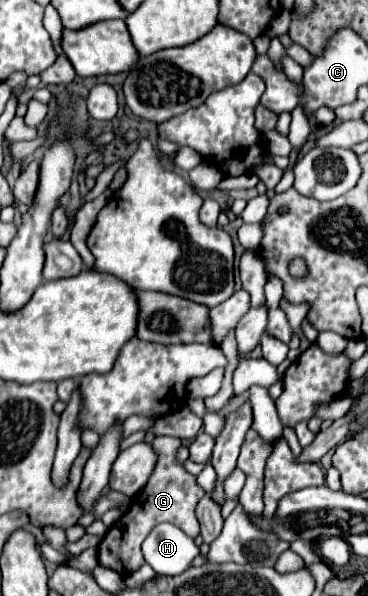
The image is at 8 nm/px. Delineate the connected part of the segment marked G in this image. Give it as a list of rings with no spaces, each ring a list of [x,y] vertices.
[[[155,437],[151,443],[157,453],[155,469],[145,485],[145,489],[133,497],[131,507],[109,527],[107,535],[97,547],[97,559],[99,565],[105,569],[111,569],[115,573],[133,573],[137,571],[145,561],[141,557],[141,543],[151,533],[151,529],[159,523],[173,523],[181,531],[185,531],[189,537],[199,535],[199,523],[195,517],[195,505],[205,495],[203,489],[195,483],[195,475],[191,475],[183,463],[177,461],[177,451],[181,447],[181,441],[177,437]]]

